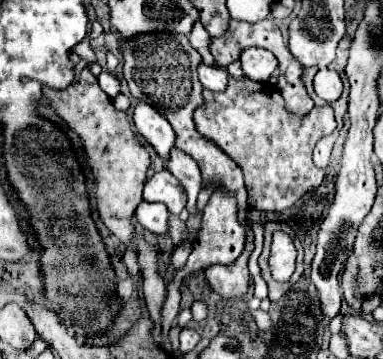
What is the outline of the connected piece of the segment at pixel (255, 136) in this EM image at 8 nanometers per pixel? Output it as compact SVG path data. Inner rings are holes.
M229 79L225 91L207 91L203 89L203 105L195 109L195 125L197 131L219 145L221 151L225 151L243 171L245 185L249 191L249 197L253 199L253 207L259 211L275 211L281 213L289 207L293 207L305 193L317 189L325 177L325 171L313 165L313 147L315 143L331 135L335 131L335 117L331 105L315 107L307 117L295 117L293 113L287 113L285 101L275 85L271 83L259 83L259 81L239 81Z

